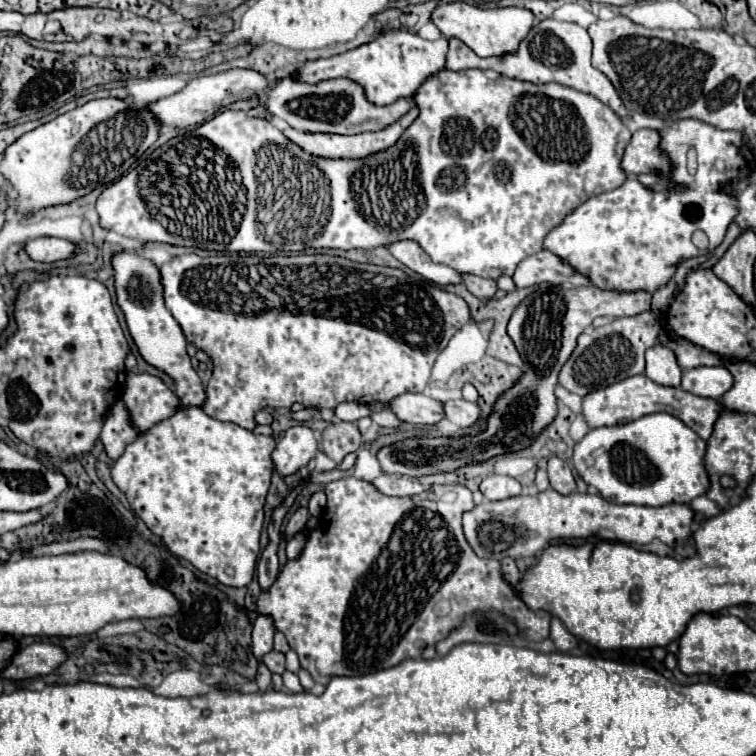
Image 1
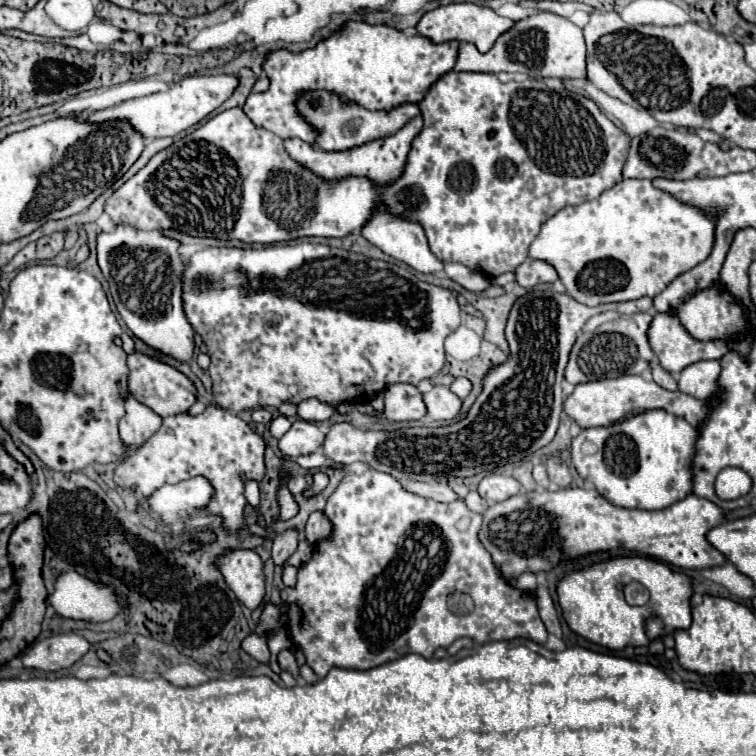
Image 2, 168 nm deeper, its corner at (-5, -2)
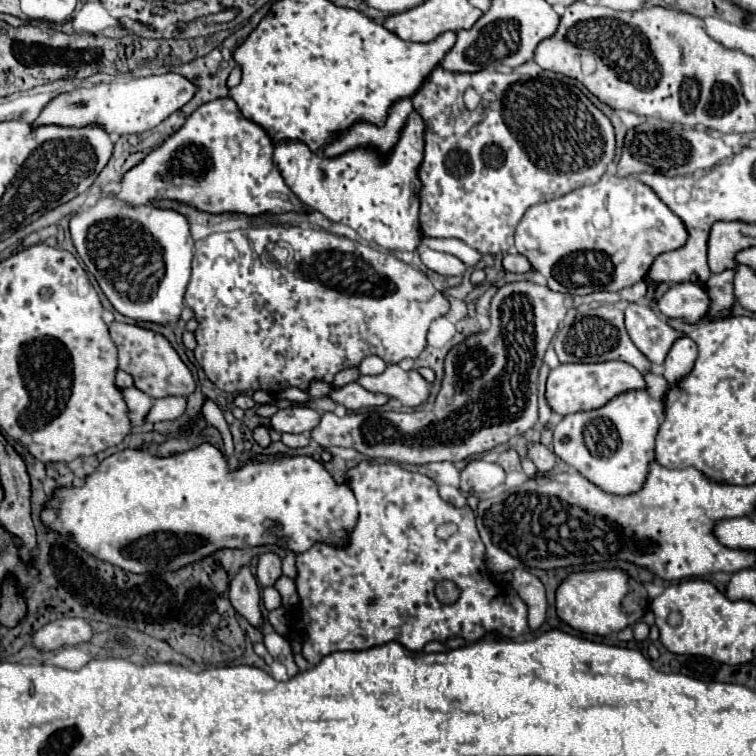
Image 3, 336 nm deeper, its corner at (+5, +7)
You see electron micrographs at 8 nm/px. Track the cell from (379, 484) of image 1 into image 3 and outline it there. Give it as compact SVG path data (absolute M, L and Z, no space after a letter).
M438 485L438 493L444 501L456 505L456 507L464 507L466 505L466 495L458 489L458 487L452 487L452 485Z

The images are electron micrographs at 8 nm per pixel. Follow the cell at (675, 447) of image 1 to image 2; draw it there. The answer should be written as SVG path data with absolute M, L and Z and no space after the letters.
M646 410L610 426L582 430L570 446L572 466L620 508L662 510L692 492L690 460L696 438L696 428L684 418L666 410Z

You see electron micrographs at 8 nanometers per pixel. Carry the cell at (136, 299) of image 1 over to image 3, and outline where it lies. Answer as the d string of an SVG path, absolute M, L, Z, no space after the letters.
M106 195L94 207L76 213L70 219L70 235L80 259L96 277L102 293L118 313L134 321L148 321L158 325L172 325L180 319L194 255L194 241L190 237L186 217L174 211L156 209L152 205L128 207L114 195Z

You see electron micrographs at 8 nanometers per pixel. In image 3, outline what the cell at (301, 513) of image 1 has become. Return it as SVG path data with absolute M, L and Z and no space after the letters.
M264 553L264 555L260 555L256 569L258 569L256 577L258 577L262 587L274 585L276 579L282 575L282 571L280 571L280 557L276 553Z

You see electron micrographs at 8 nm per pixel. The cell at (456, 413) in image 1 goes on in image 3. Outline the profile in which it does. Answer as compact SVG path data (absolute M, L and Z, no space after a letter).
M388 365L386 371L384 371L382 375L376 375L376 377L360 377L358 383L360 383L364 389L372 391L372 393L390 395L390 397L398 399L398 401L400 401L402 405L406 405L406 407L418 407L418 405L422 405L422 403L430 397L430 383L428 383L418 371L408 371L408 373L404 373L398 365Z

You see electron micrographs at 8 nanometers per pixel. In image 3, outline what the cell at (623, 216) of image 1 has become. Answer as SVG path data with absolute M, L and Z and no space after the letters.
M606 173L598 183L530 207L518 223L514 239L518 253L528 257L532 267L548 279L552 291L588 295L594 291L620 291L642 281L658 255L686 245L688 229L682 219L636 175L618 177Z

